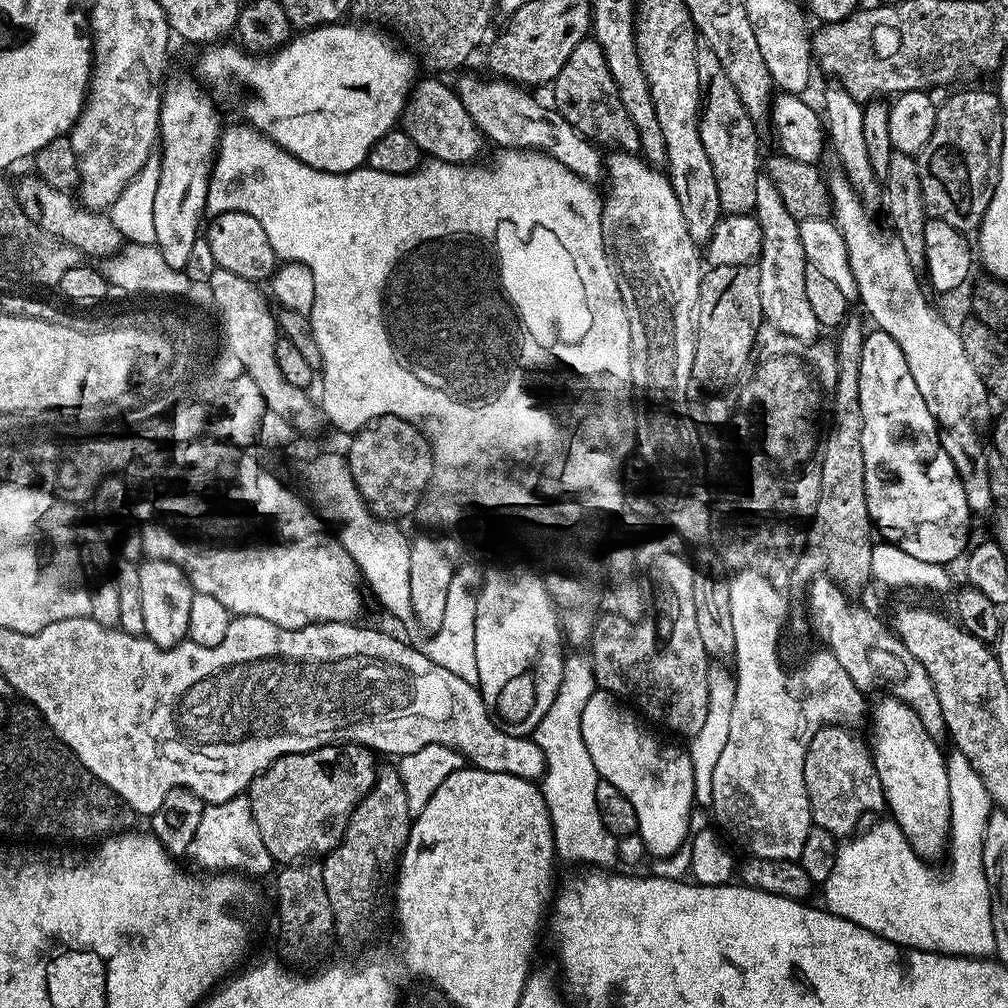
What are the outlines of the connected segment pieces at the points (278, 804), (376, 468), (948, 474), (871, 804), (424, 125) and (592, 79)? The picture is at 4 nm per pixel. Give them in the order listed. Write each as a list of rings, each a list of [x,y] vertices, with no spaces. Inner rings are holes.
[[[331,744],[313,752],[299,752],[278,758],[264,773],[255,776],[246,795],[252,807],[254,822],[258,822],[262,842],[266,842],[266,850],[270,850],[273,861],[287,866],[309,858],[323,858],[336,849],[344,836],[342,818],[352,815],[358,802],[376,781],[376,760],[377,753],[362,744]]]
[[[378,416],[369,419],[351,440],[352,445],[346,451],[350,474],[372,513],[381,520],[396,522],[401,519],[399,516],[408,516],[416,507],[421,507],[424,494],[432,483],[432,447],[418,428],[406,422],[403,416]]]
[[[872,330],[864,337],[864,345],[862,346],[862,362],[860,363],[860,377],[858,378],[858,390],[862,395],[862,462],[866,466],[866,506],[868,513],[872,519],[873,525],[878,529],[885,541],[896,544],[907,554],[914,555],[915,558],[925,560],[927,563],[936,563],[947,565],[948,560],[956,560],[965,555],[968,540],[968,527],[974,520],[974,513],[968,508],[966,502],[966,490],[962,490],[962,482],[958,478],[958,474],[954,470],[954,462],[950,462],[950,454],[946,454],[946,450],[940,441],[940,435],[936,429],[934,418],[930,414],[930,410],[926,410],[926,402],[922,402],[922,398],[915,394],[909,396],[870,396],[868,392],[884,392],[887,388],[901,388],[904,392],[911,393],[914,389],[914,378],[910,378],[910,366],[906,366],[906,354],[902,354],[902,350],[898,346],[898,342],[894,342],[894,338],[890,338],[890,334],[879,330]]]
[[[827,724],[814,734],[810,746],[806,750],[806,762],[804,763],[804,777],[806,778],[806,794],[808,805],[812,811],[813,825],[826,830],[834,837],[848,838],[857,831],[859,822],[863,816],[876,812],[885,807],[882,782],[878,778],[878,770],[872,761],[872,754],[867,743],[864,744],[855,736],[851,727],[843,724]]]
[[[440,78],[428,79],[432,80],[421,79],[413,87],[408,104],[404,107],[402,130],[418,142],[425,157],[450,162],[453,166],[473,163],[477,159],[475,156],[486,145],[484,133],[478,130],[474,118],[466,114],[466,106],[462,106],[455,87],[448,85],[447,88]]]
[[[586,38],[574,48],[566,64],[553,80],[550,91],[554,98],[553,107],[566,118],[566,122],[570,122],[586,137],[597,138],[596,136],[601,134],[602,130],[597,126],[597,120],[607,116],[607,104],[617,103],[617,87],[606,65],[602,48],[598,46],[594,38]]]

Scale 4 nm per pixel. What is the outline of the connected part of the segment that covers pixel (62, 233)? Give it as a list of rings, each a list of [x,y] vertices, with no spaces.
[[[36,174],[24,176],[15,181],[16,197],[32,223],[45,237],[59,240],[61,244],[68,244],[76,248],[85,257],[102,256],[109,258],[125,247],[124,236],[120,228],[104,212],[93,212],[85,208],[71,191],[60,192],[48,185]]]

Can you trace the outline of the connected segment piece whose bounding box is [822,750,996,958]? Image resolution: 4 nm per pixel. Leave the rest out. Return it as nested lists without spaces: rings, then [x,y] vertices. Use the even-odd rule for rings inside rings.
[[[952,750],[947,753],[946,759],[948,761],[948,777],[950,778],[950,830],[952,831],[951,836],[948,838],[948,846],[946,849],[948,869],[939,876],[932,869],[935,867],[931,863],[926,862],[923,857],[916,854],[910,846],[906,834],[902,834],[902,830],[896,825],[896,821],[891,818],[885,818],[885,820],[878,821],[873,828],[866,829],[865,832],[863,830],[857,831],[855,835],[845,839],[837,847],[836,857],[834,858],[834,870],[830,870],[830,878],[822,881],[822,888],[824,888],[824,900],[822,900],[822,904],[823,907],[827,908],[828,911],[834,913],[836,916],[846,918],[850,922],[854,922],[858,926],[862,926],[866,930],[870,930],[890,942],[901,944],[904,948],[917,948],[923,952],[945,952],[947,956],[988,958],[995,953],[996,947],[994,946],[994,926],[992,925],[992,892],[988,889],[986,874],[984,873],[982,846],[984,845],[984,835],[986,834],[986,822],[994,810],[994,801],[991,794],[986,790],[986,786],[978,774],[978,770],[974,770],[974,766],[970,766],[966,754]]]

